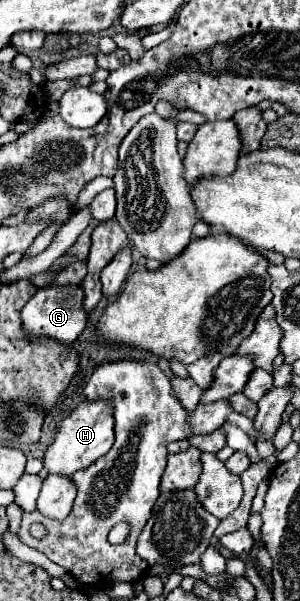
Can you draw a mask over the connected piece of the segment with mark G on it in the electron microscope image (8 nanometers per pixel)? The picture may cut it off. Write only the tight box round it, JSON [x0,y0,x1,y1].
[22,285,86,345]

